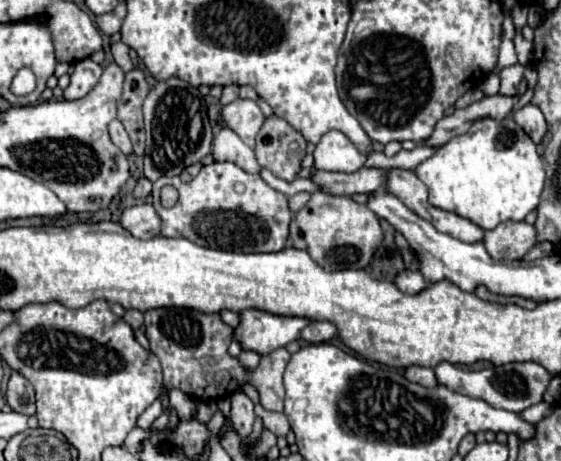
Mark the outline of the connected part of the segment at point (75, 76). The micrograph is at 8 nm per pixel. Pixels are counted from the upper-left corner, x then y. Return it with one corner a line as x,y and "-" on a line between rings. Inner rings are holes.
90,58
76,62
74,72
70,76
70,84
68,88
64,88
64,98
66,100
84,98
96,86
96,82
100,80
100,74
102,74
102,68

